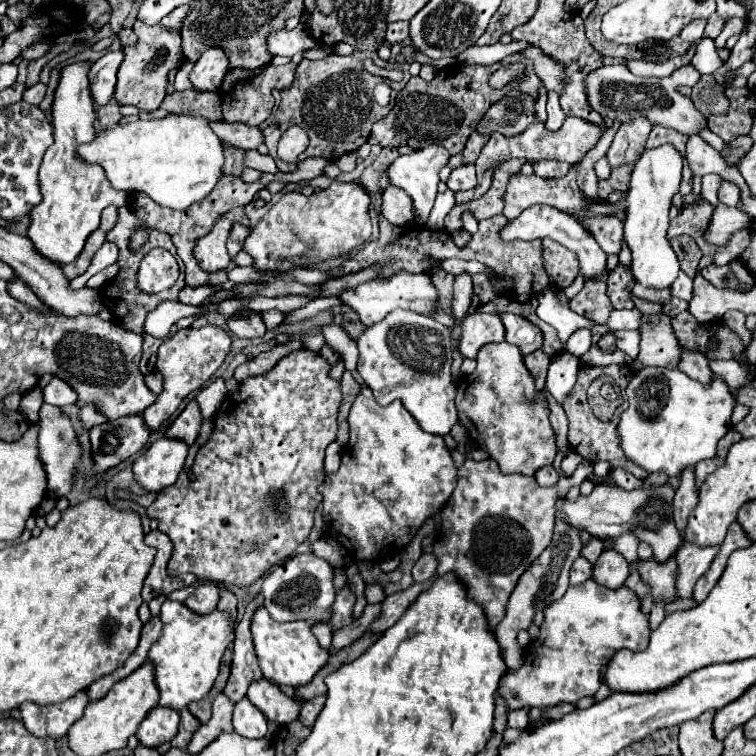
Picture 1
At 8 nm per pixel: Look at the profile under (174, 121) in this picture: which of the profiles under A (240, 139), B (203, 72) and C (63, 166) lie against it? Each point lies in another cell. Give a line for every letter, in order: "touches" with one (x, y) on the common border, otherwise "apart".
A: touches (216, 133)
B: apart
C: touches (97, 164)

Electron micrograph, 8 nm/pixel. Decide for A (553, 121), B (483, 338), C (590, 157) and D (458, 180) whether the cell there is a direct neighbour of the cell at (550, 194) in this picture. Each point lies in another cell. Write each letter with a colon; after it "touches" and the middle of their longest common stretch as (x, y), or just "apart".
A: apart
B: apart
C: touches (578, 185)
D: apart

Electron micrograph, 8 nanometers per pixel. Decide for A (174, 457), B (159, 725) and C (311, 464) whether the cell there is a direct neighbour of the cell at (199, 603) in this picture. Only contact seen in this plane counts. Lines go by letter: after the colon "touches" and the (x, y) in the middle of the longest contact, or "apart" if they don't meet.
A: apart
B: apart
C: touches (209, 579)

